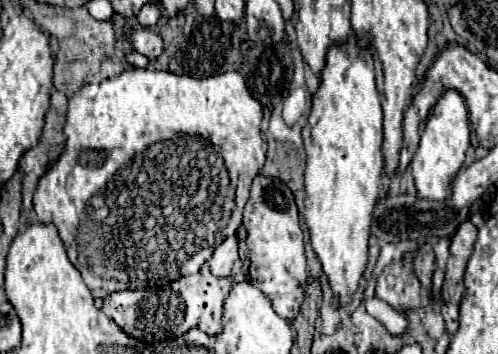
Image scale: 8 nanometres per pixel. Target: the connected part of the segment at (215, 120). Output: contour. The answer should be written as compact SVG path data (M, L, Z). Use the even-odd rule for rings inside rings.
M126 69L116 79L106 79L100 85L86 85L80 89L68 107L66 119L66 151L64 155L48 169L48 173L40 179L36 195L34 195L34 211L40 223L54 223L68 251L68 259L82 273L86 285L90 289L104 289L108 293L122 289L146 289L146 287L162 287L184 275L196 273L214 253L214 249L242 223L242 211L248 201L248 191L252 179L264 167L264 149L262 149L262 133L260 133L260 103L248 93L244 79L236 73L222 73L214 77L194 79L188 75L174 75L166 71L154 69Z

